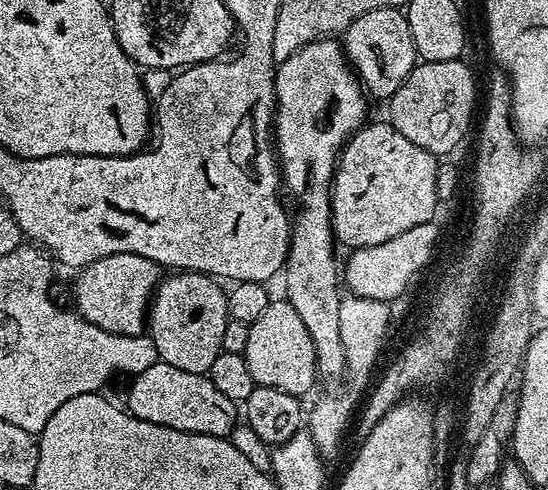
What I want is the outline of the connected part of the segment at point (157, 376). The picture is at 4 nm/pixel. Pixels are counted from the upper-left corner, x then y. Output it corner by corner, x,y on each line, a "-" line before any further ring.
156,360
129,382
132,383
128,386
126,409
138,420
150,420
150,424
162,424
178,432
215,438
228,438
238,425
238,404
214,388
207,374
182,372
182,368
174,368
174,364

